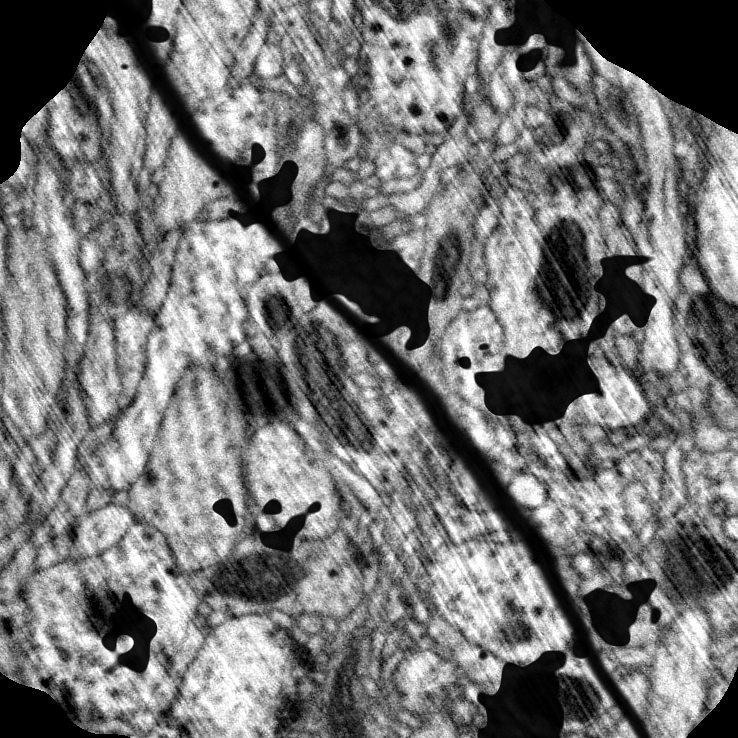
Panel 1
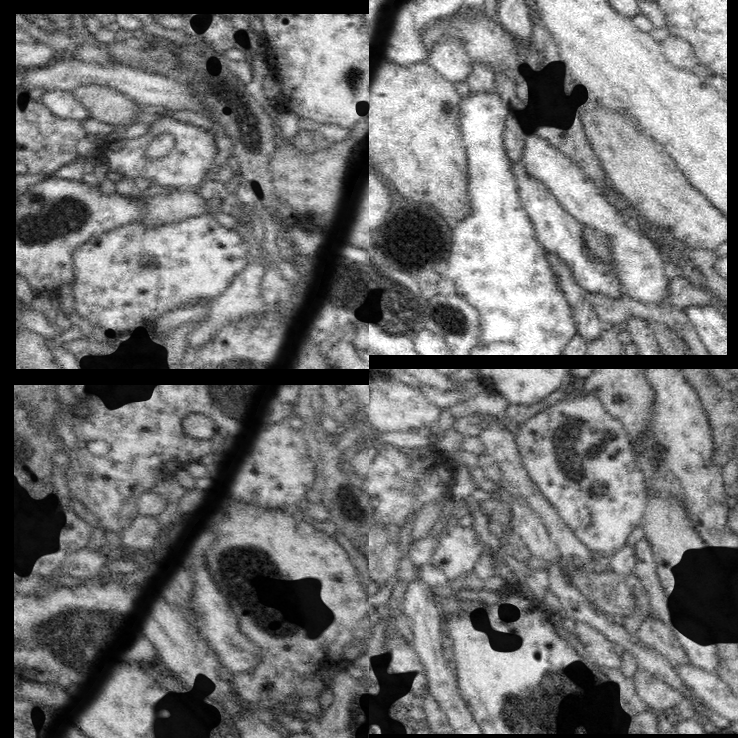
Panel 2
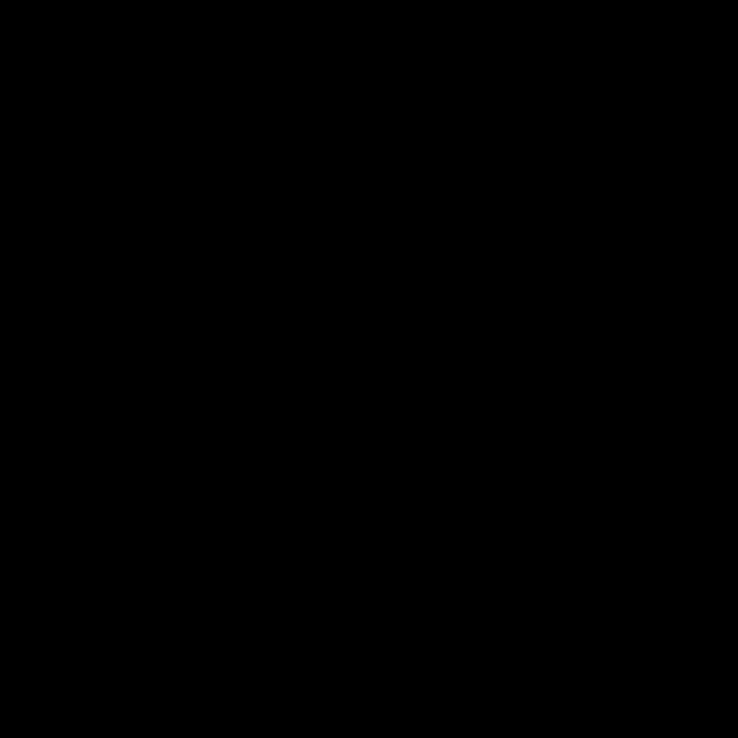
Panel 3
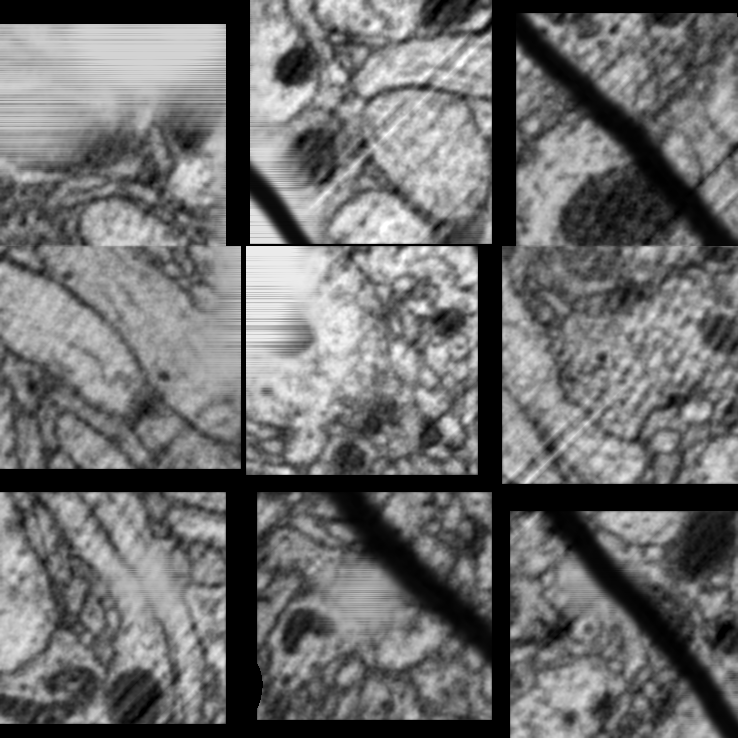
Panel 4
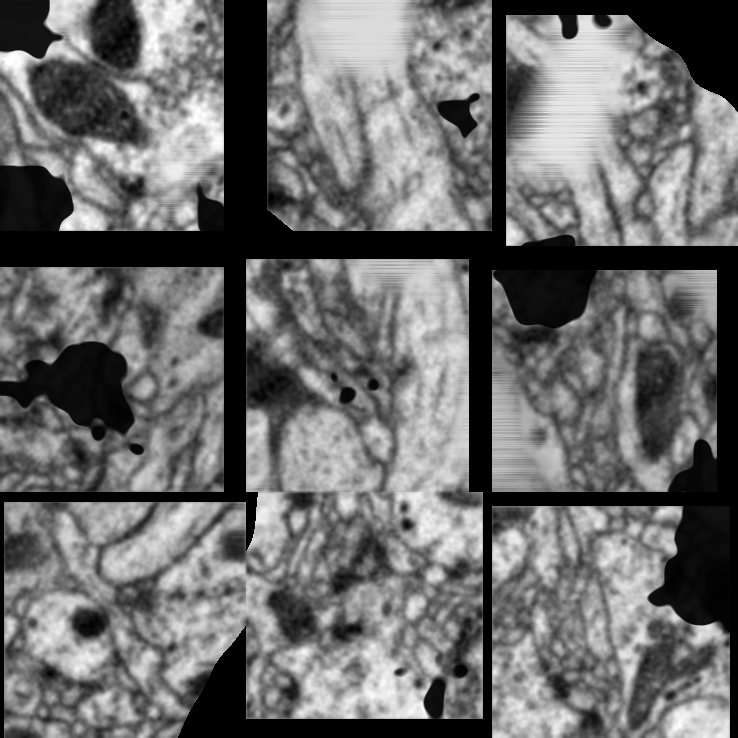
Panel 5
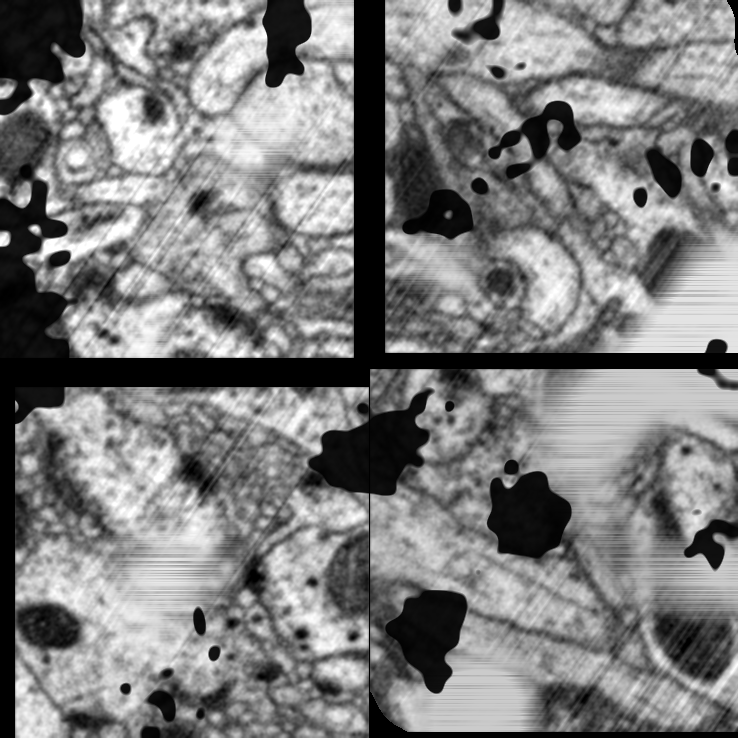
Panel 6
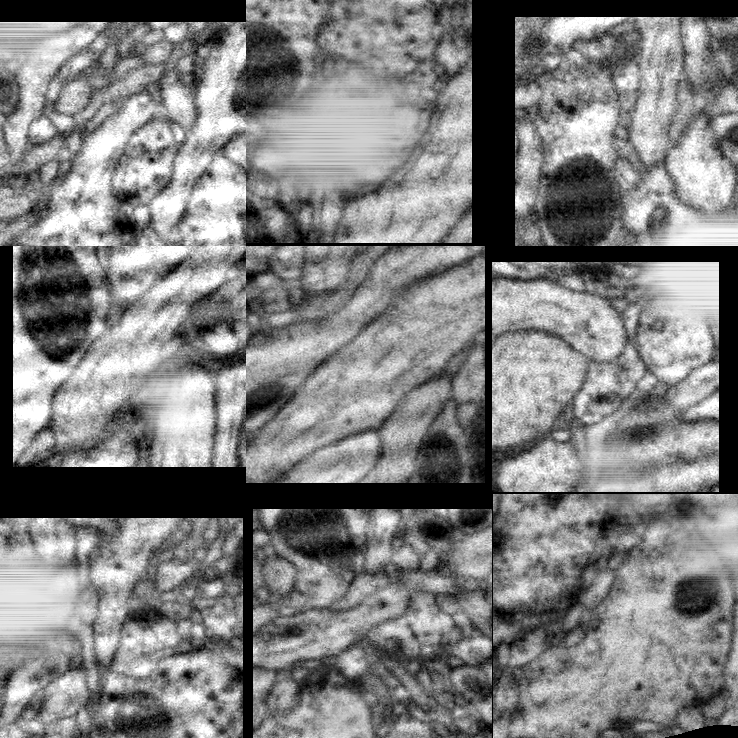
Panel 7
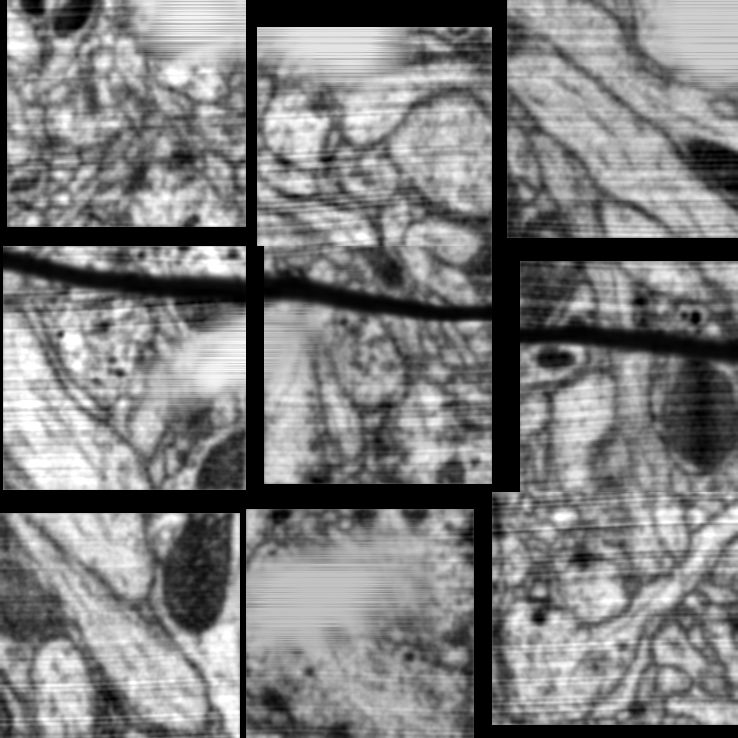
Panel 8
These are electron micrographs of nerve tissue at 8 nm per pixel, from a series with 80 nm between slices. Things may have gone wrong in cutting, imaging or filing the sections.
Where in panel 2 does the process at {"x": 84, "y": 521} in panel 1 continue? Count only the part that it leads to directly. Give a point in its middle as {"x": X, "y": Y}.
{"x": 448, "y": 59}

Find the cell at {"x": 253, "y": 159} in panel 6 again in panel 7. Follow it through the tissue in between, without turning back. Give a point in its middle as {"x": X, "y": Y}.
{"x": 607, "y": 386}

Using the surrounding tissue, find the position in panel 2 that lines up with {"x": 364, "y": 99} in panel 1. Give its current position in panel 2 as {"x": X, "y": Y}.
{"x": 520, "y": 591}

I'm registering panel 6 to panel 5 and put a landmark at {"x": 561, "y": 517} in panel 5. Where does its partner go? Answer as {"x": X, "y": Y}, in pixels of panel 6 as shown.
{"x": 356, "y": 499}

